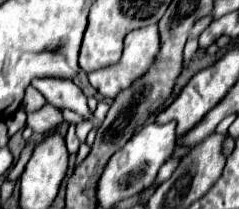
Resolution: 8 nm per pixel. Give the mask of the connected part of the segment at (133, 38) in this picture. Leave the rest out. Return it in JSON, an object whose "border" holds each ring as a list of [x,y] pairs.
{"border":[[[157,25],[135,29],[123,39],[121,59],[111,65],[97,69],[87,75],[87,81],[101,97],[113,99],[123,87],[129,87],[139,73],[143,73],[155,61],[155,51],[159,49]]]}

